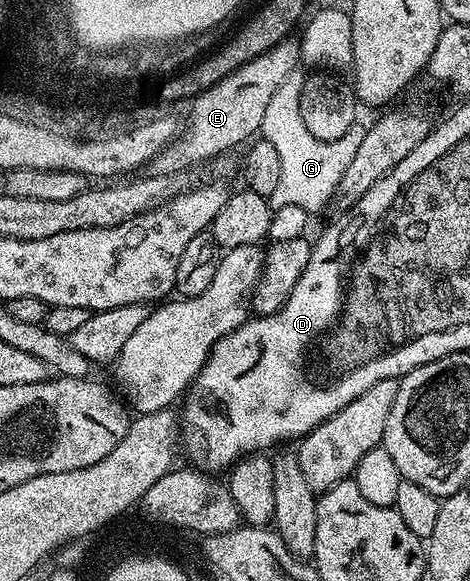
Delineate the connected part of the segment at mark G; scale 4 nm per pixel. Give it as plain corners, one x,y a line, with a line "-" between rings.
301,69
294,70
280,88
272,95
272,101
264,111
264,120
260,131
261,137
276,148
280,155
280,181
276,183
276,192
268,199
274,210
285,205
295,205
309,212
322,210
331,205
336,188
340,184
340,176
352,164
360,143
364,141
365,129
361,125
353,128
340,140
319,140
304,128
304,116
300,116
300,88
304,74

